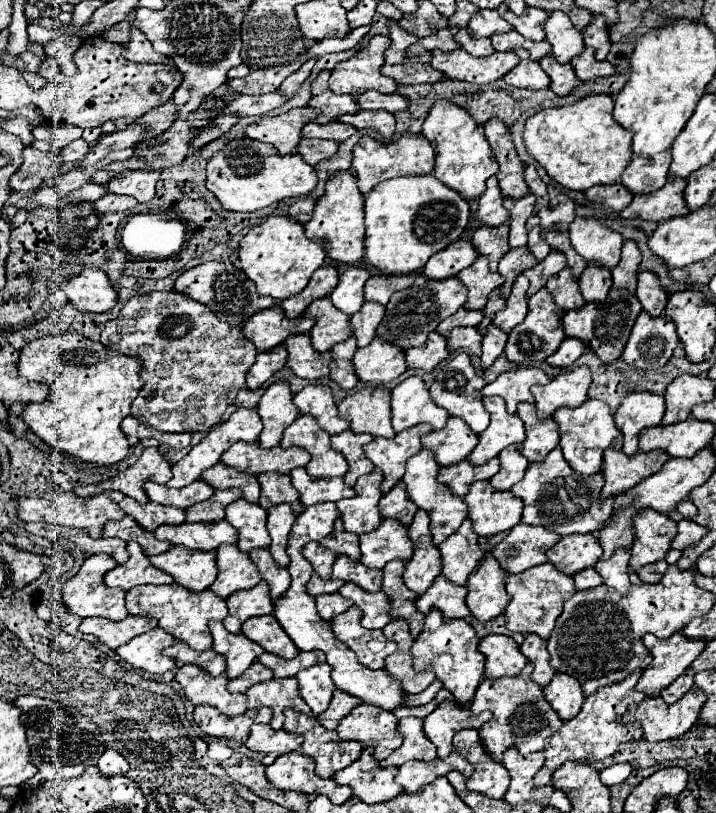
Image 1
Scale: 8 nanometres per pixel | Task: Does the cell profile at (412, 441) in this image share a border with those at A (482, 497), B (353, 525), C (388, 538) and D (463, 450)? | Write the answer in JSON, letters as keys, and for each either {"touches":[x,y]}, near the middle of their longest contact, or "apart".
{"A":"apart","B":{"touches":[381,481]},"C":"apart","D":{"touches":[422,436]}}

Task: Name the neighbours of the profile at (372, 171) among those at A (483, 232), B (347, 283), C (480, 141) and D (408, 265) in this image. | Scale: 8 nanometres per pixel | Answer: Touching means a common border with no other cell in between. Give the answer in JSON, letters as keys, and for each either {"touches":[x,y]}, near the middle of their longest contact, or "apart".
{"A":"apart","B":"apart","C":{"touches":[433,150]},"D":{"touches":[395,177]}}

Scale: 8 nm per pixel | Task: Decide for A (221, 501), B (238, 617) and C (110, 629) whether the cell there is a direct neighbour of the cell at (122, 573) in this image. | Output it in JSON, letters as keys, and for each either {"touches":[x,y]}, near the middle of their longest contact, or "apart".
{"A":"apart","B":"apart","C":"apart"}

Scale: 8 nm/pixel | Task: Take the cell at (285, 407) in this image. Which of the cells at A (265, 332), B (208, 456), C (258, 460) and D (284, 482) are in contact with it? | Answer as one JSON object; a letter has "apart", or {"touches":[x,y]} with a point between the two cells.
{"A":"apart","B":{"touches":[262,422]},"C":{"touches":[266,448]},"D":"apart"}

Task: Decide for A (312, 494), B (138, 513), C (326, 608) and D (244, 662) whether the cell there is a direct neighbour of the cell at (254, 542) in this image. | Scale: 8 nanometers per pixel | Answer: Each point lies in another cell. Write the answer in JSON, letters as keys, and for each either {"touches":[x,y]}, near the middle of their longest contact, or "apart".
{"A":"apart","B":"apart","C":"apart","D":"apart"}

